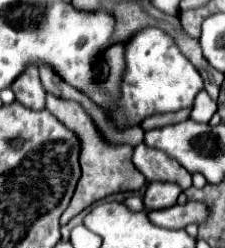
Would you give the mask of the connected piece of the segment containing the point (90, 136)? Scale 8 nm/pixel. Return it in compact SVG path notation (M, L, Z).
M47 95L47 109L61 121L65 123L65 127L69 127L69 131L77 133L77 139L81 139L81 179L77 183L75 195L69 203L69 207L65 209L65 213L61 215L61 225L67 225L77 213L81 213L85 207L93 205L99 199L105 199L107 195L113 193L123 193L123 191L139 191L145 185L145 177L141 175L141 171L137 171L137 167L131 161L133 155L133 147L129 145L107 145L101 135L97 133L93 121L87 117L87 113L83 111L81 105L73 103L73 101L63 101L57 99L53 95Z

